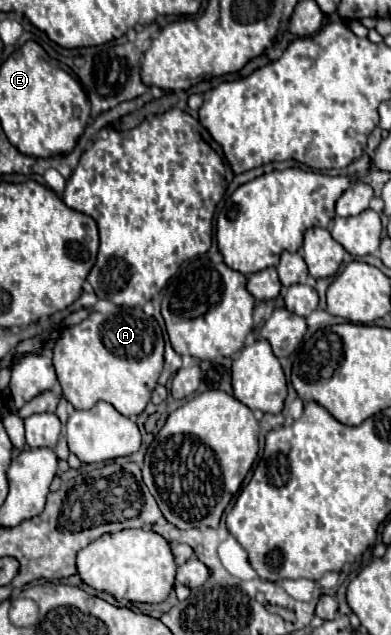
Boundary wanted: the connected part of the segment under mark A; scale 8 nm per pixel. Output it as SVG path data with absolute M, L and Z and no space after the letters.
M119 308L113 314L91 312L83 322L69 326L53 346L53 366L57 370L63 396L77 408L89 410L99 400L113 404L123 416L135 418L149 404L151 392L157 386L157 378L163 370L163 332L155 318L147 316L141 308Z

